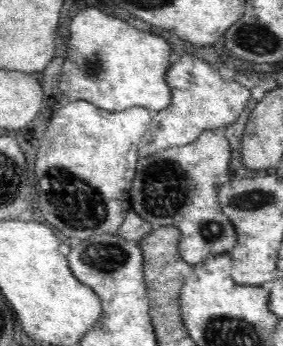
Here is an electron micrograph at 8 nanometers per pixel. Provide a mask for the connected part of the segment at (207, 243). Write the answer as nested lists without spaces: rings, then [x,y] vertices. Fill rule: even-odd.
[[[222,130],[202,132],[196,141],[139,158],[130,189],[130,203],[144,221],[155,230],[174,226],[181,231],[178,251],[190,265],[199,264],[216,254],[229,253],[237,245],[237,233],[232,222],[222,213],[219,202],[218,176],[227,173],[230,144]]]

